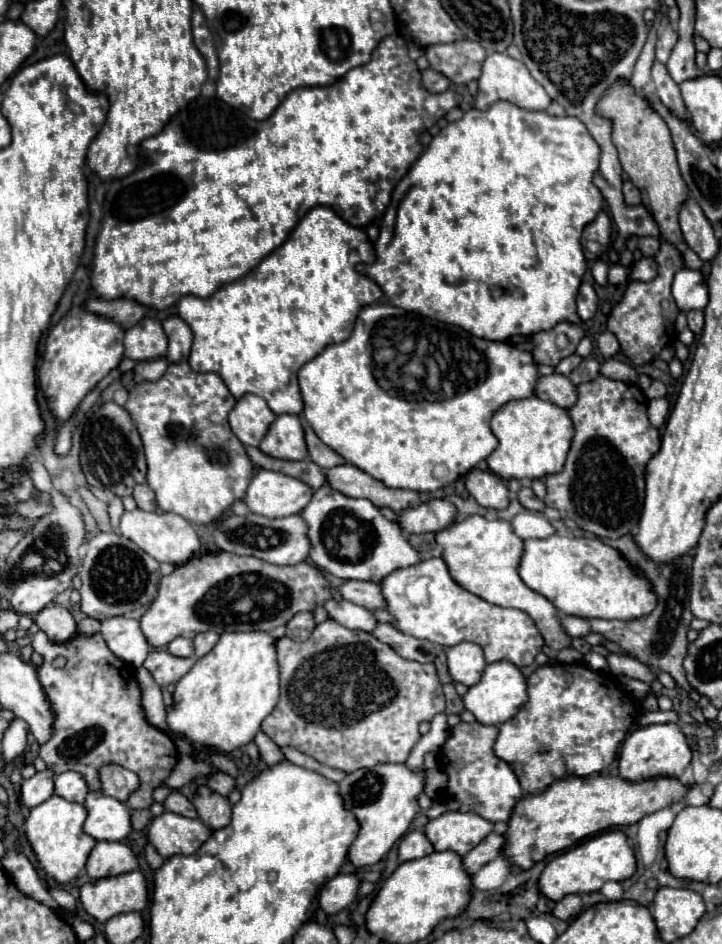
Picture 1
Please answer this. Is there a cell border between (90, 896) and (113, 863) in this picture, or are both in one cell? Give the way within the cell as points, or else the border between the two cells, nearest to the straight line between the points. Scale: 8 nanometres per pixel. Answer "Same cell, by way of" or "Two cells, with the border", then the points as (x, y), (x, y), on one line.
Two cells, with the border (93, 880), (134, 872), (136, 869), (139, 868)

